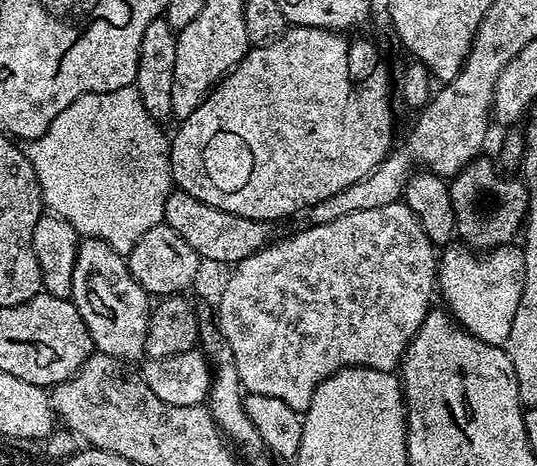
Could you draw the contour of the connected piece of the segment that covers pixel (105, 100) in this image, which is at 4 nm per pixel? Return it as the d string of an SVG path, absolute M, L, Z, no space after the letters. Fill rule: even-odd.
M129 86L125 89L113 89L109 93L89 93L88 95L77 97L77 101L73 101L69 105L69 109L61 109L61 113L57 113L57 117L53 117L53 125L49 125L49 129L44 135L30 140L25 147L29 161L37 173L37 181L43 190L44 208L50 214L59 215L65 221L69 221L69 225L73 225L73 229L80 237L100 239L103 242L107 242L117 254L124 257L130 255L135 242L145 233L149 233L149 229L153 229L163 222L165 201L171 196L173 190L169 135L168 132L163 132L159 127L162 126L145 109L139 92L135 90L134 86Z

